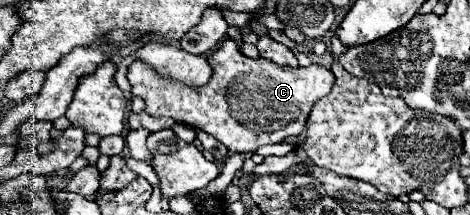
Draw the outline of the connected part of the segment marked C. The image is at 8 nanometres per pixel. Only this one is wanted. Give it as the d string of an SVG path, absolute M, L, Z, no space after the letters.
M227 38L209 56L213 68L211 80L205 86L181 88L181 84L165 84L149 72L147 64L131 64L127 78L133 94L145 100L145 112L165 116L177 122L201 128L223 142L231 152L255 152L263 144L277 144L303 134L307 116L315 100L325 96L335 76L321 64L307 68L285 68L265 58L253 60L237 50L237 44Z

